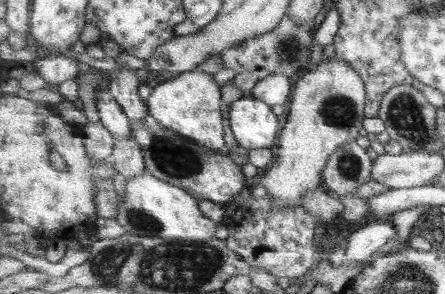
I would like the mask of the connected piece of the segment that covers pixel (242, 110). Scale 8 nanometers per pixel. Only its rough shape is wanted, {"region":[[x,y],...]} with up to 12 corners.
{"region":[[262,99],[231,106],[241,146],[273,148],[281,121]]}

